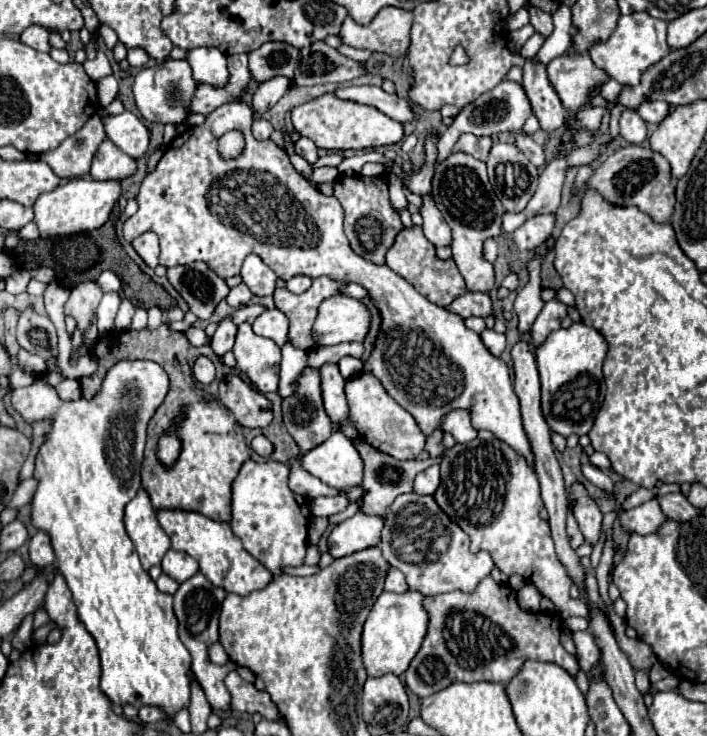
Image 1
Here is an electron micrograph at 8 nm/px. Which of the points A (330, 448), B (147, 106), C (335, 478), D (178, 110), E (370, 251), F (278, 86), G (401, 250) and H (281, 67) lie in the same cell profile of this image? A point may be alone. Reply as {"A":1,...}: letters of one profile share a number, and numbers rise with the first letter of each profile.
{"A":1,"B":2,"C":1,"D":2,"E":3,"F":4,"G":5,"H":6}

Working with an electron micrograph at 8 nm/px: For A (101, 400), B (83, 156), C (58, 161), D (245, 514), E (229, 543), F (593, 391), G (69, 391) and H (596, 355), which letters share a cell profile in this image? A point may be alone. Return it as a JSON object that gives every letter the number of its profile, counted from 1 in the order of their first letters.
{"A":1,"B":2,"C":2,"D":3,"E":4,"F":5,"G":6,"H":5}

